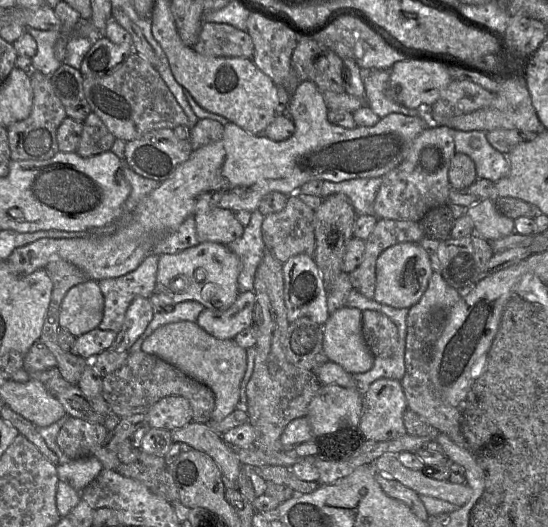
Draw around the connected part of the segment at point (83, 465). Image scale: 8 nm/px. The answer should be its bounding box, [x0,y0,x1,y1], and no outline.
[56,456,103,492]

